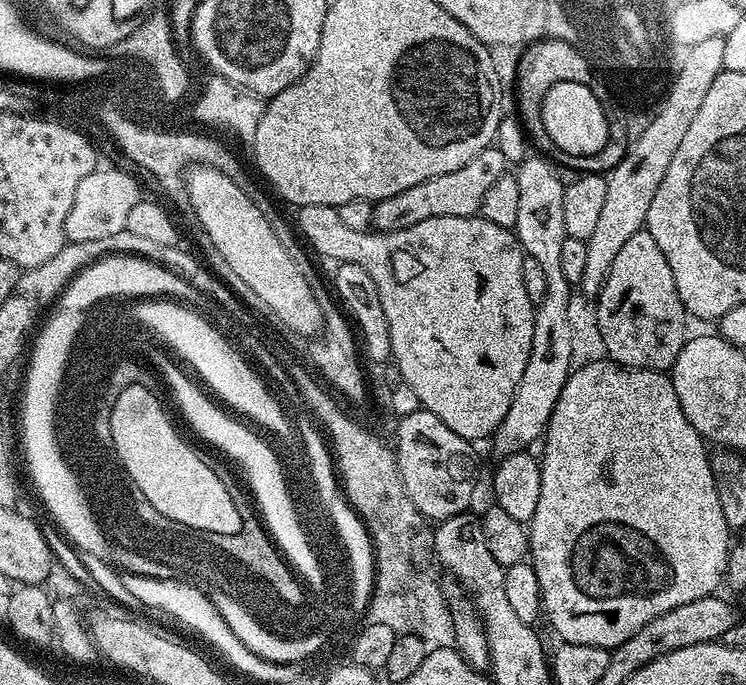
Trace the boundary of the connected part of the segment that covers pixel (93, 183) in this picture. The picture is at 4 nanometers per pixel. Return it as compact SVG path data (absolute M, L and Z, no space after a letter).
M97 167L96 171L86 174L82 182L78 182L78 191L74 194L74 206L70 206L70 214L66 216L66 234L68 240L74 242L90 242L94 238L110 238L110 234L118 234L126 229L126 217L130 210L142 199L142 192L136 185L136 180L128 172L120 168Z

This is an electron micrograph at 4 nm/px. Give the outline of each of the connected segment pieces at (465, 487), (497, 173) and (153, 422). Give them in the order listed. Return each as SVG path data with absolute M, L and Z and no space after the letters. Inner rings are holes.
M423 410L399 417L397 424L400 425L396 428L396 444L394 443L396 464L417 513L421 517L429 516L432 522L439 522L459 512L469 511L473 507L472 495L476 492L476 456L472 453L473 445L466 438L454 434L454 430L450 430L442 418Z
M495 146L486 147L477 156L470 158L470 162L466 162L466 166L462 166L458 170L450 170L450 174L438 174L438 178L430 178L418 186L410 186L410 190L406 190L402 194L394 194L385 200L375 201L372 209L372 223L375 231L406 230L410 226L418 226L418 222L426 222L426 218L442 218L443 216L446 218L466 218L477 215L483 209L484 199L490 186L494 186L494 182L498 182L498 178L502 178L509 171L509 168L509 162L502 154L502 150L498 150Z
M141 391L123 392L120 404L112 415L112 433L116 445L120 448L122 463L128 464L128 472L136 476L136 484L152 496L152 504L166 513L166 518L180 522L184 526L194 526L194 530L210 530L214 534L238 534L244 525L245 517L240 516L240 508L232 497L230 489L224 485L224 480L180 437L180 432L173 422L164 421L160 408L154 407L148 393Z

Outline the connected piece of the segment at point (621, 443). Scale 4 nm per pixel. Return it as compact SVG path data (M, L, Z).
M607 358L592 360L581 368L580 365L573 367L566 386L562 386L562 394L558 394L554 414L550 414L548 419L543 444L544 456L539 457L542 494L538 494L538 510L534 510L534 518L528 528L528 550L532 568L538 574L543 615L546 620L548 616L553 630L560 635L563 643L602 646L609 650L617 648L626 642L626 638L630 638L630 634L638 634L650 618L658 618L658 614L666 614L666 610L674 610L674 606L694 602L694 598L713 595L719 589L716 587L725 583L730 529L726 518L722 518L722 502L718 498L706 441L686 420L674 392L671 375L645 368L625 368L623 364L615 364Z

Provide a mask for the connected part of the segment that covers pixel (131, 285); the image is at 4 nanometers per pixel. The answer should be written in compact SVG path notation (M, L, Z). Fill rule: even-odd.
M113 254L96 260L71 280L66 289L66 297L68 296L66 316L76 316L76 312L80 312L84 304L91 306L96 296L107 296L112 292L148 292L153 298L164 297L188 304L193 303L193 298L197 299L200 294L183 277L160 264L159 261L148 260L143 256Z

